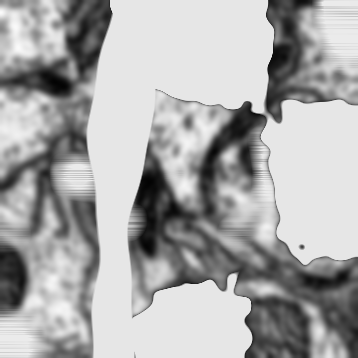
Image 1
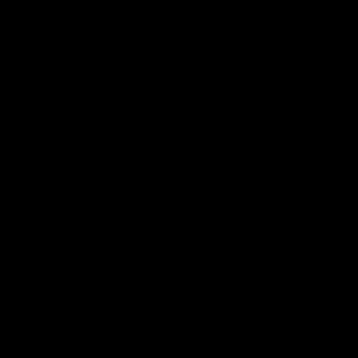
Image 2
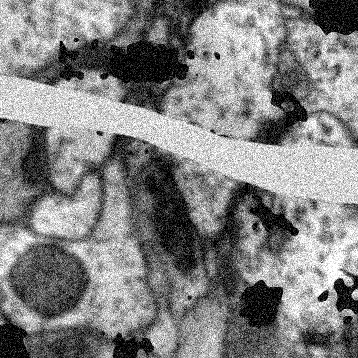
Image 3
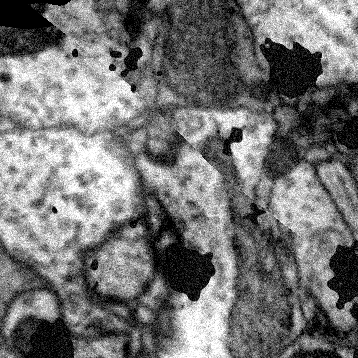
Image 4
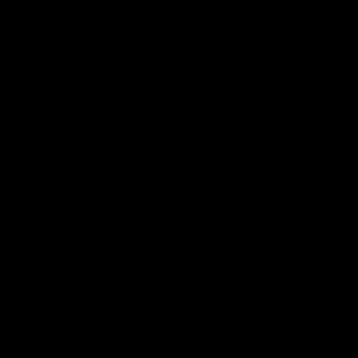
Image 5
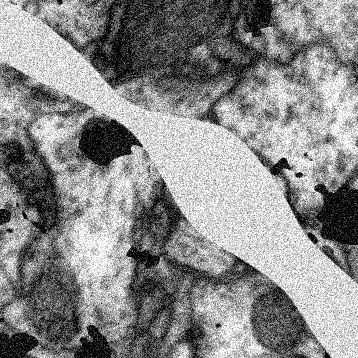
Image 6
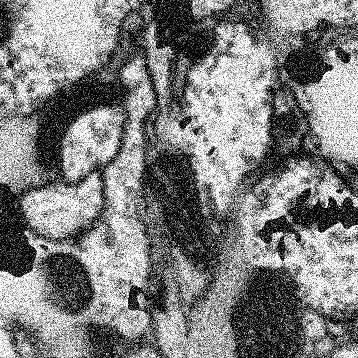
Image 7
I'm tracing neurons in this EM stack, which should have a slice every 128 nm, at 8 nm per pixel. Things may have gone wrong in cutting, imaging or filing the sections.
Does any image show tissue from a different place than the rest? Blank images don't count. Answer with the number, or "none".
none

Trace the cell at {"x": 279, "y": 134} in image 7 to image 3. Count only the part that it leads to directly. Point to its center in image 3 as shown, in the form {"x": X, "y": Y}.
{"x": 291, "y": 82}

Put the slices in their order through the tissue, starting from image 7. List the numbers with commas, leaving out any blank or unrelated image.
7, 3, 1, 6, 4

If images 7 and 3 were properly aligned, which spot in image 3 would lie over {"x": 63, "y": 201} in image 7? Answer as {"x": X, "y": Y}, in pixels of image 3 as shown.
{"x": 54, "y": 199}

